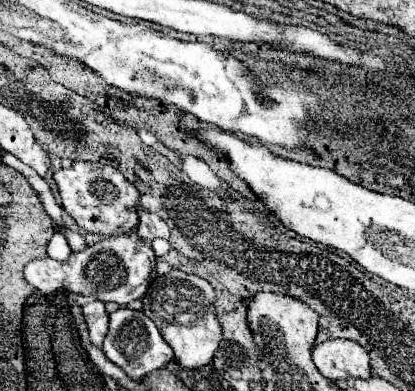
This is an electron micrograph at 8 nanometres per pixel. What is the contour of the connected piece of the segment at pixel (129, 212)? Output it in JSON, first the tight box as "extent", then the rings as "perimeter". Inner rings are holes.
{"extent":[54,161,138,235],"perimeter":[[[74,161],[72,167],[54,171],[54,181],[60,189],[64,211],[84,231],[110,235],[118,227],[132,231],[138,225],[138,189],[132,183],[128,183],[118,169],[94,161]]]}

